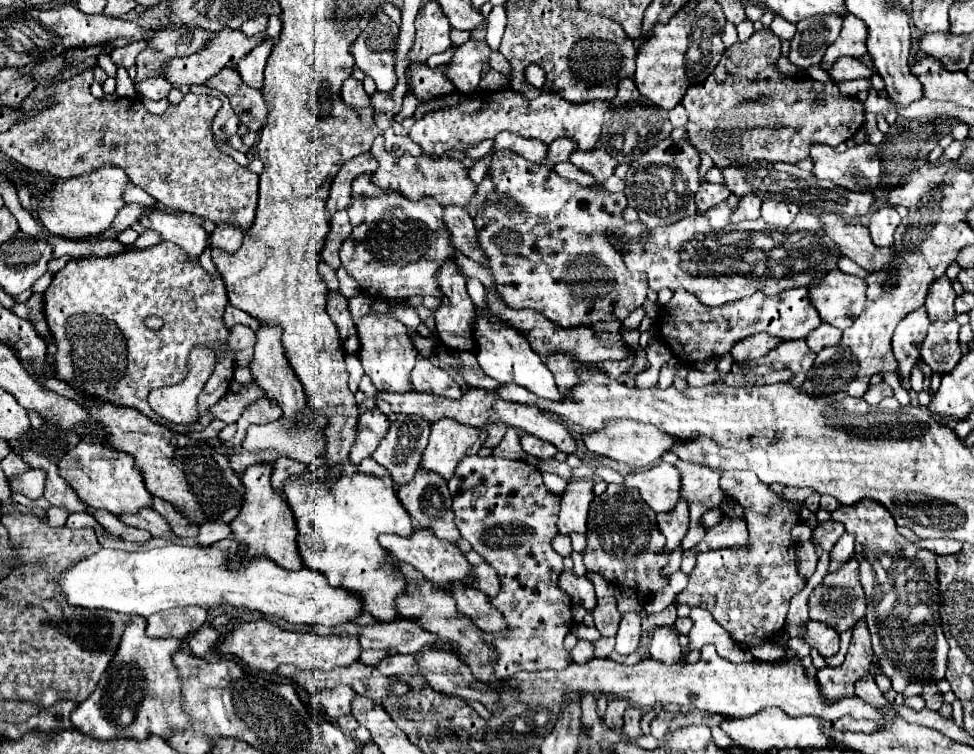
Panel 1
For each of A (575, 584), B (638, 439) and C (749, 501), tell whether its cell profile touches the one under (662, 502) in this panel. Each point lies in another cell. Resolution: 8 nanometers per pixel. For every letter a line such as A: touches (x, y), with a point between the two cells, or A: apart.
A: apart
B: touches (646, 468)
C: apart

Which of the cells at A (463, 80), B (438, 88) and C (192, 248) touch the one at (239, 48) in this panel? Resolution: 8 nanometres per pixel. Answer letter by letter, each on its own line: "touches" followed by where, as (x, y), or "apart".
A: apart
B: apart
C: apart

